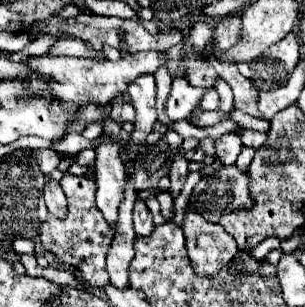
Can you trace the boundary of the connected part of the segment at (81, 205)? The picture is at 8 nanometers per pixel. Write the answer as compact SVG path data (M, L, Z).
M65 173L59 185L63 187L67 195L67 215L63 219L55 215L47 215L47 219L43 221L39 229L41 245L59 261L77 267L87 285L103 287L109 283L105 257L107 257L107 249L113 241L115 231L111 229L111 225L107 225L103 213L99 213L95 205L95 181L91 181L89 177L75 177L71 173Z

